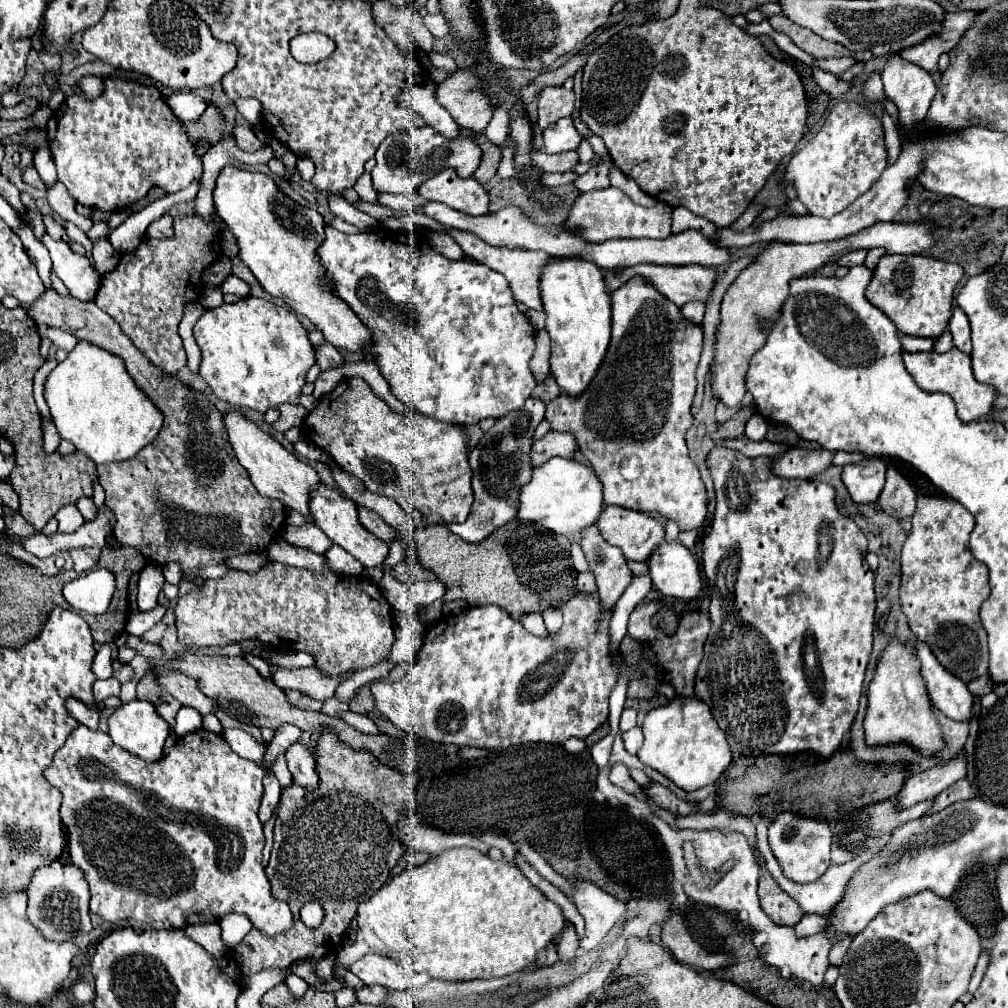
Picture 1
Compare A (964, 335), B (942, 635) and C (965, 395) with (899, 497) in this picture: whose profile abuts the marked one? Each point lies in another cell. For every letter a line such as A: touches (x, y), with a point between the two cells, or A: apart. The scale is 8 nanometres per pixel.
A: apart
B: touches (915, 505)
C: apart

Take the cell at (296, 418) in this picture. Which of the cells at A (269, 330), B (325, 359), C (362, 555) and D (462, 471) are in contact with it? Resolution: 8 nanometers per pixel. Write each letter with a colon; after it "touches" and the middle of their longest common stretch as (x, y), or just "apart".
A: touches (295, 404)
B: apart
C: apart
D: touches (304, 418)

